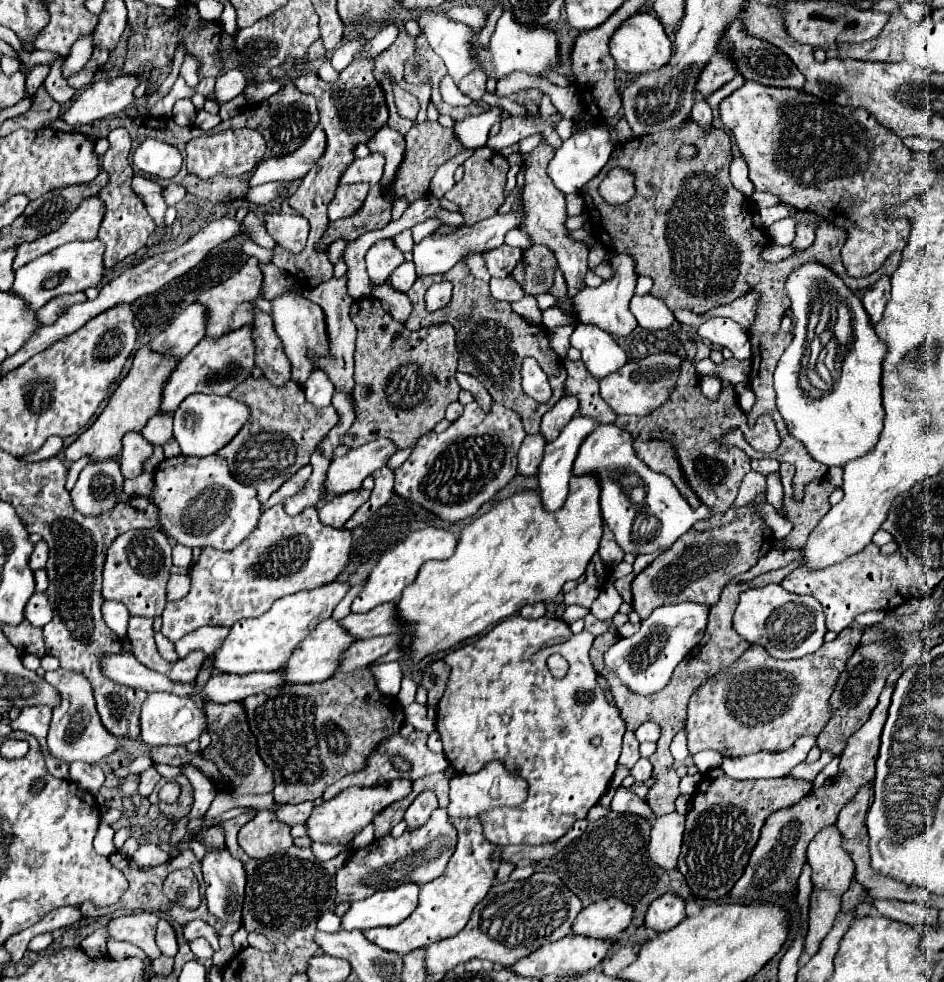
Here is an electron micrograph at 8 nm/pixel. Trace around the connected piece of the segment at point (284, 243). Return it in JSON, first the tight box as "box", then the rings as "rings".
{"box":[265,213,309,253],"rings":[[[267,213],[265,225],[269,235],[287,251],[301,253],[309,235],[309,221],[291,213]]]}

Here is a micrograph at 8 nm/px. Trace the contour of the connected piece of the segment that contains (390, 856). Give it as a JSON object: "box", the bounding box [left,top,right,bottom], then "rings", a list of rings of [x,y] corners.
{"box":[335,809,457,905],"rings":[[[435,809],[427,823],[413,831],[405,831],[401,837],[383,837],[375,839],[363,849],[355,849],[345,865],[337,871],[337,897],[335,905],[345,901],[357,901],[373,895],[375,891],[393,889],[403,883],[417,883],[423,887],[425,883],[443,875],[453,851],[457,845],[457,831],[449,823],[445,809]]]}

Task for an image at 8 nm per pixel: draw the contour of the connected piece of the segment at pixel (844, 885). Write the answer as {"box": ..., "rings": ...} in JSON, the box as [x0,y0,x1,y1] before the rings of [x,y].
{"box":[803,827,855,957],"rings":[[[825,827],[825,831],[819,831],[815,839],[809,843],[807,849],[807,861],[811,865],[811,881],[815,885],[811,895],[811,911],[809,911],[809,933],[805,937],[805,949],[803,953],[813,957],[819,951],[819,945],[823,937],[829,933],[835,915],[841,911],[841,895],[849,889],[849,883],[855,875],[853,861],[849,859],[849,853],[841,847],[841,835],[837,827]]]}

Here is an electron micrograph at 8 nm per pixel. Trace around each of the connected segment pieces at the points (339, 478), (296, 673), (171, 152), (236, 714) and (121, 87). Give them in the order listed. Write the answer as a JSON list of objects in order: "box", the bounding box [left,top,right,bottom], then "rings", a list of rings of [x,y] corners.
[{"box":[325,439,395,497],"rings":[[[377,439],[373,443],[351,449],[345,457],[331,459],[325,477],[325,497],[359,489],[363,479],[381,469],[393,453],[395,447],[393,443],[389,443],[389,439]]]},{"box":[281,619,353,685],"rings":[[[325,619],[321,621],[291,653],[289,661],[281,667],[285,671],[283,675],[283,681],[289,683],[289,685],[295,685],[295,683],[317,683],[317,681],[325,681],[329,679],[335,669],[337,669],[337,663],[341,659],[341,653],[347,651],[349,647],[353,645],[353,637],[345,635],[345,631],[341,631],[339,623],[335,619]]]},{"box":[133,138,183,179],"rings":[[[147,138],[135,149],[133,165],[147,175],[171,179],[179,173],[183,159],[179,159],[177,147],[155,138]]]},{"box":[203,703,273,795],"rings":[[[207,703],[205,713],[209,719],[209,735],[211,735],[211,745],[203,751],[205,759],[217,763],[221,767],[221,775],[229,779],[229,789],[239,795],[259,795],[259,793],[271,793],[273,791],[273,773],[265,763],[261,761],[257,753],[257,743],[253,733],[249,731],[247,725],[247,715],[241,703],[227,703],[227,705],[215,705]]]},{"box":[63,75,137,125],"rings":[[[133,75],[115,77],[111,81],[95,81],[87,85],[69,111],[63,113],[63,121],[69,125],[91,125],[97,119],[119,115],[135,101],[135,87],[137,79],[133,79]]]}]

